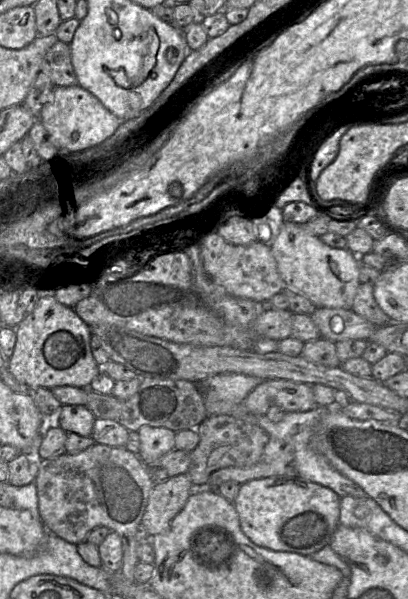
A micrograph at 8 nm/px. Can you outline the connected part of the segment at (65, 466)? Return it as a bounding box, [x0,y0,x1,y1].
[35,443,155,582]

